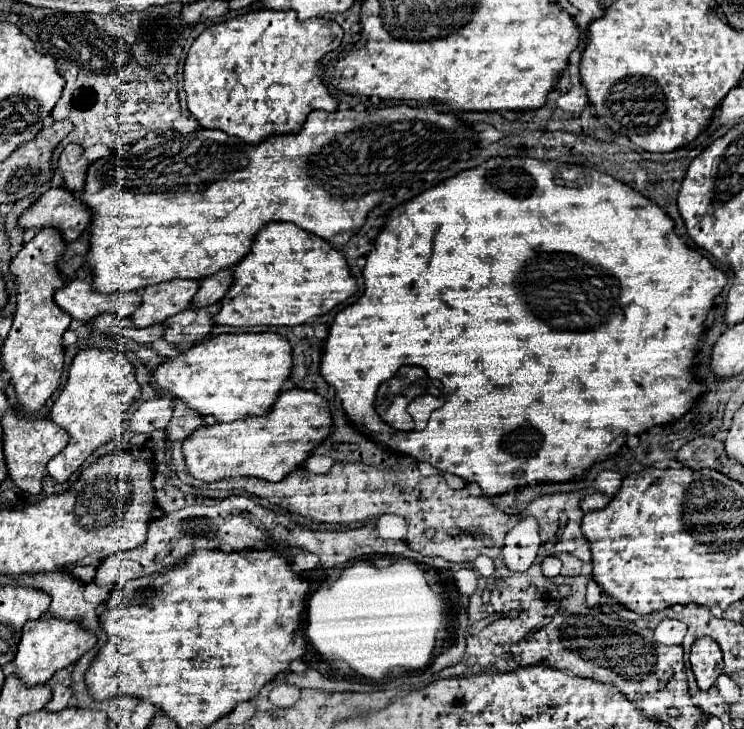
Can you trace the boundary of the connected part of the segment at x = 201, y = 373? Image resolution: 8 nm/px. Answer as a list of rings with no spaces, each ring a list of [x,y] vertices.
[[[234,333],[210,337],[204,343],[198,343],[192,349],[184,351],[180,357],[166,361],[152,375],[152,385],[158,393],[174,393],[180,401],[184,401],[200,415],[212,415],[218,421],[236,421],[252,415],[266,415],[282,393],[290,371],[292,347],[286,337],[278,333]]]

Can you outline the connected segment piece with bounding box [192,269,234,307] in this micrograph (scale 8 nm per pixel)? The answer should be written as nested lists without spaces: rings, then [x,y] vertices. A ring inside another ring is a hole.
[[[232,269],[218,271],[216,275],[212,275],[208,279],[202,279],[200,281],[200,291],[196,293],[196,299],[192,301],[192,307],[206,307],[206,305],[218,303],[228,293],[232,283],[234,283]]]

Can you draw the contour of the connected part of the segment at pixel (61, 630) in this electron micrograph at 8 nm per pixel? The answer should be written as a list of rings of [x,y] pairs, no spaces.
[[[44,615],[40,619],[28,621],[24,625],[18,653],[12,661],[16,665],[16,675],[28,685],[42,685],[58,669],[64,669],[76,663],[86,651],[90,651],[96,645],[96,641],[98,639],[94,633],[86,631],[78,621],[72,621],[72,619],[58,619],[52,615]]]

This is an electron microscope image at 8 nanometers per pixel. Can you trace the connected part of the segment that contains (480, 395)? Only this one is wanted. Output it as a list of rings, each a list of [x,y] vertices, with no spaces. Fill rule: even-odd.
[[[496,157],[488,159],[476,169],[462,171],[460,175],[442,181],[440,185],[424,191],[402,207],[396,207],[388,215],[382,233],[376,237],[376,249],[370,251],[366,257],[366,291],[362,293],[358,303],[344,307],[336,315],[322,355],[320,373],[330,385],[334,385],[344,411],[354,419],[356,425],[378,435],[378,441],[394,451],[414,457],[416,461],[426,461],[442,473],[452,473],[468,483],[480,485],[482,493],[488,497],[536,483],[568,483],[574,479],[584,479],[594,463],[602,463],[608,457],[616,455],[626,443],[628,435],[642,435],[656,425],[678,421],[698,403],[700,395],[708,391],[694,377],[692,367],[696,357],[696,345],[706,327],[704,321],[714,307],[714,299],[726,287],[728,275],[722,269],[714,267],[708,257],[700,255],[696,249],[690,249],[674,233],[674,221],[656,203],[650,203],[650,199],[634,191],[630,185],[588,167],[582,167],[582,183],[578,187],[556,185],[556,181],[564,181],[560,169],[574,169],[574,165],[560,165],[556,161],[538,161],[528,157],[508,157],[502,161],[502,157]],[[672,297],[674,323],[658,323],[652,325],[652,329],[644,329],[644,325],[624,323],[624,307],[628,307],[628,303],[648,307],[652,303],[670,301]],[[404,365],[422,367],[426,369],[430,379],[438,379],[442,383],[444,405],[432,413],[426,429],[422,431],[396,431],[386,425],[374,409],[380,383],[384,379],[390,379]]]

